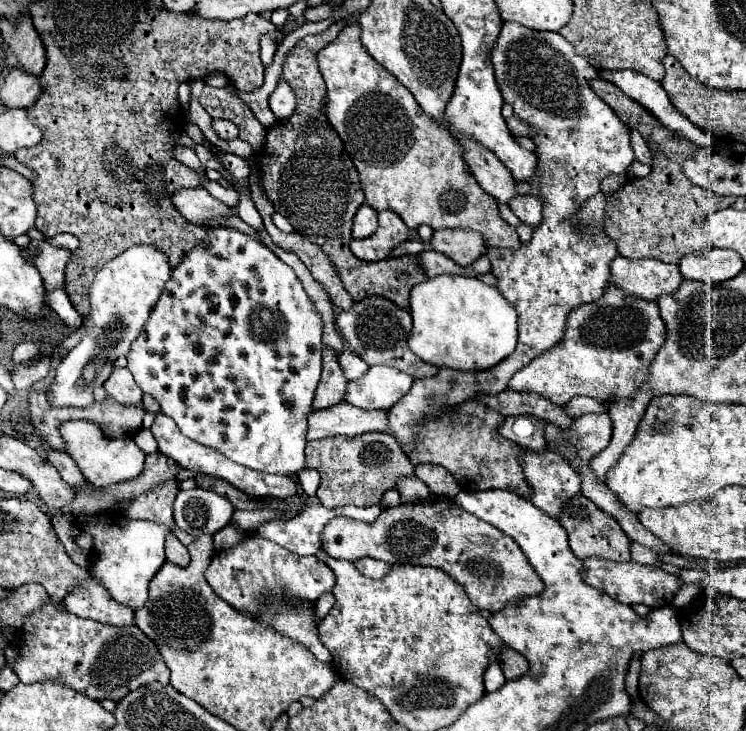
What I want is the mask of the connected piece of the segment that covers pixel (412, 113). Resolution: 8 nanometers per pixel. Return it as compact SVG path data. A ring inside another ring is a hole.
M359 24L345 26L331 44L319 50L317 64L327 84L325 116L343 140L345 150L349 152L359 172L365 200L373 210L399 212L399 216L411 230L419 228L421 224L429 224L433 230L469 228L483 236L487 248L519 250L521 242L515 228L501 218L495 198L483 192L483 188L477 184L475 176L463 160L463 148L459 146L459 142L449 134L447 128L439 126L417 106L417 100L411 96L411 92L387 68L371 58L365 46L361 46Z

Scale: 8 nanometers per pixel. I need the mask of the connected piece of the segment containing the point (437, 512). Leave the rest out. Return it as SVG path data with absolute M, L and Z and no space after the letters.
M431 498L417 504L385 508L377 522L361 524L349 518L333 518L323 530L325 552L341 560L359 560L371 556L389 564L421 564L445 570L465 586L477 608L497 612L507 602L543 592L543 580L523 556L519 544L493 524L479 520L463 510L455 500Z

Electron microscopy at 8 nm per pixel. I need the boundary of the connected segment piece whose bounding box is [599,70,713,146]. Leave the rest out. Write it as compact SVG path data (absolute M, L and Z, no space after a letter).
M601 70L599 76L613 82L629 98L651 110L651 114L655 114L655 118L659 118L659 122L669 130L685 136L697 146L713 146L713 140L705 130L699 130L699 126L691 124L683 114L679 114L659 82L635 70Z

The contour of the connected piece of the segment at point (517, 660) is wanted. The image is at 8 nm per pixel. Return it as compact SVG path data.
M503 646L501 654L499 654L499 664L501 664L501 670L507 680L515 680L515 678L527 674L527 670L529 670L527 660L519 652L515 652L513 648L507 648L507 646Z

